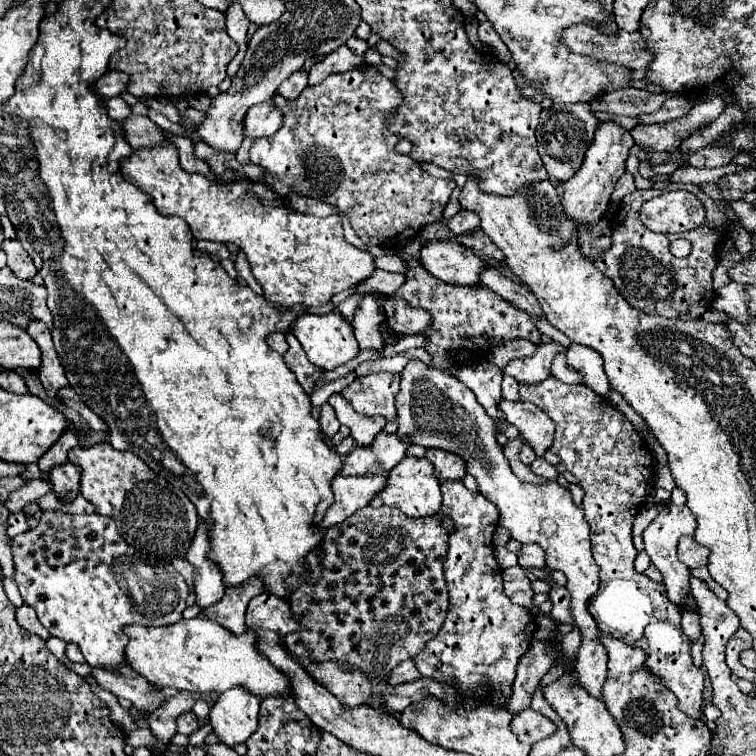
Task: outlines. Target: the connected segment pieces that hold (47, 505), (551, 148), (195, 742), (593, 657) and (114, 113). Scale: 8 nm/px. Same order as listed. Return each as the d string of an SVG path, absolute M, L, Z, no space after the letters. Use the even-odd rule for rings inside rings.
M50 492L49 494L41 497L39 500L36 501L39 504L39 507L42 512L45 511L62 511L62 504L57 499L54 492Z
M577 102L577 104L553 104L551 108L541 112L541 120L537 126L537 142L539 142L539 154L543 158L543 164L549 172L549 176L557 180L569 180L581 166L585 152L593 140L593 132L597 126L597 118L593 116L589 104Z
M206 723L204 726L200 727L201 729L198 729L189 737L189 744L193 746L201 747L204 742L205 738L212 733L212 726L209 723Z
M409 360L401 372L401 390L395 396L395 406L399 436L409 436L413 444L425 448L443 448L459 454L467 462L467 472L479 482L479 492L499 508L499 526L507 528L511 538L521 544L539 544L547 554L547 568L561 570L567 576L575 626L579 626L583 634L575 670L589 694L601 698L601 688L607 678L607 652L605 646L599 644L599 628L587 612L587 602L599 588L599 568L591 554L589 524L583 508L577 506L571 492L555 480L543 484L521 482L511 472L511 466L495 440L497 428L493 420L475 400L475 394L447 372L425 366L421 360Z
M107 98L105 106L107 106L109 116L113 120L117 120L117 122L121 122L121 120L125 120L125 118L131 116L131 106L123 98Z

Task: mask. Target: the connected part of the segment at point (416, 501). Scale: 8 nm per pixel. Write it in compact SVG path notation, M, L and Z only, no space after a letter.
M405 456L387 476L387 484L385 488L377 494L387 506L399 508L401 512L405 512L407 516L431 516L435 512L439 512L441 508L441 492L439 492L439 480L433 472L433 464L429 464L429 460L423 458L413 458L413 456Z

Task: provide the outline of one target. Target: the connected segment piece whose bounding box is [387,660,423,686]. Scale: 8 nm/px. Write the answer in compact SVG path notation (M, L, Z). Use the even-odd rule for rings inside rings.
M407 660L405 664L399 664L397 668L393 668L387 682L393 684L393 686L399 686L399 684L405 684L405 682L415 682L419 678L423 678L421 672L415 668L415 664L411 660Z

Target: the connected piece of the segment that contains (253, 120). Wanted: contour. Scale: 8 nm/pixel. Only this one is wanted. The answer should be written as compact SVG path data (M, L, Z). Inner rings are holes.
M261 102L249 108L243 120L243 130L247 138L261 138L261 136L273 136L281 128L281 112L275 108L275 104Z

